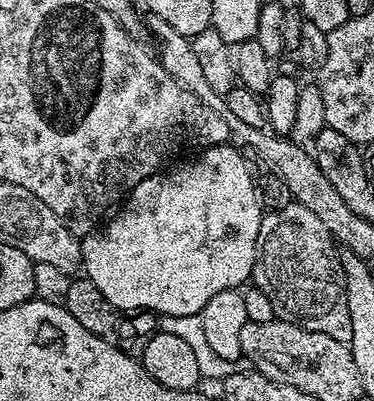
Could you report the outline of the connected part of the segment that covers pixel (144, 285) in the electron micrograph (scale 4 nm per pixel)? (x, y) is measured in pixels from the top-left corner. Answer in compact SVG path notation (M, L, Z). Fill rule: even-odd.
M229 143L213 145L210 149L200 150L194 156L197 157L194 161L189 161L186 165L179 166L178 169L166 168L164 171L155 172L147 179L143 179L143 183L139 183L127 194L120 208L104 224L94 229L92 233L84 234L81 237L81 264L84 276L88 277L91 283L95 283L95 287L99 287L99 291L103 291L103 295L107 295L107 299L111 299L111 303L115 307L130 311L152 311L161 317L198 316L207 303L207 299L211 299L211 295L219 295L219 291L244 286L253 275L253 264L257 254L257 236L263 216L261 203L257 199L257 192L253 186L253 173L251 168L249 169L248 163L245 162L244 155L246 154L240 148Z

